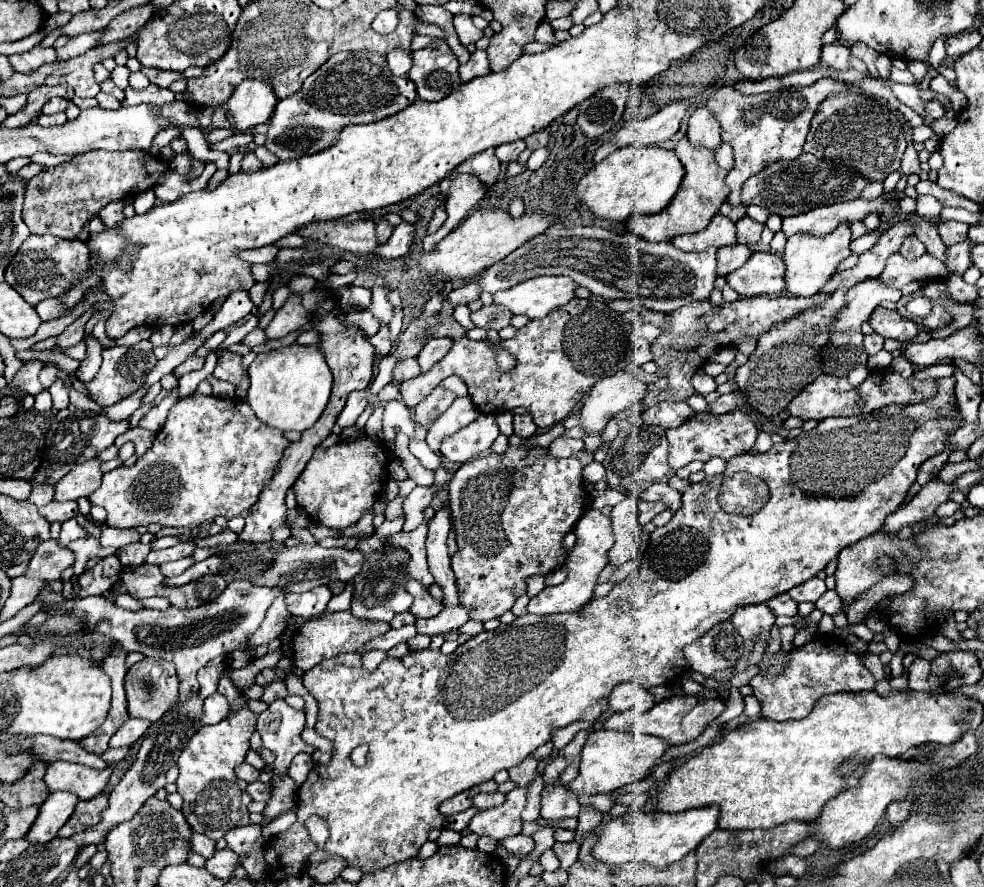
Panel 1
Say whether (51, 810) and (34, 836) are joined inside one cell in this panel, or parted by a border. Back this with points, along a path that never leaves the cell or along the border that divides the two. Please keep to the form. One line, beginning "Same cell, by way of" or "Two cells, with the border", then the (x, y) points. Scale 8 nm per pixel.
Same cell, by way of (46, 823)

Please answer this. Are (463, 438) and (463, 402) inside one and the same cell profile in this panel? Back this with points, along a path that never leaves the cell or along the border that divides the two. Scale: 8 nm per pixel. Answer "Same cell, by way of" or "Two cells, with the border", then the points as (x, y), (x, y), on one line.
Two cells, with the border (445, 459), (442, 453), (440, 453), (441, 442), (448, 435), (452, 435), (458, 429), (469, 425), (481, 414)

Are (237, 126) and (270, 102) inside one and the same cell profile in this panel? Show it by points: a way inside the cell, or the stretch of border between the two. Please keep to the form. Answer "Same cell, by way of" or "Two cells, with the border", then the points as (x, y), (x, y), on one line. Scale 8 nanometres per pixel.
Same cell, by way of (253, 110)

